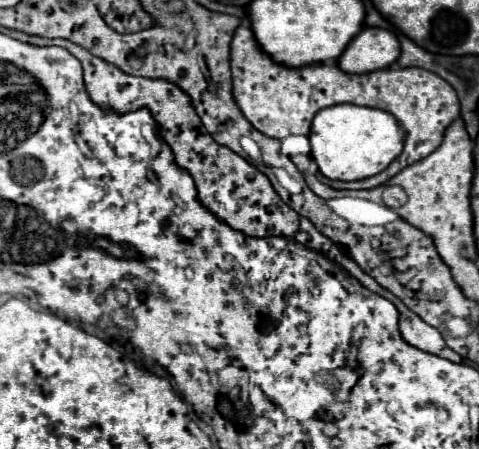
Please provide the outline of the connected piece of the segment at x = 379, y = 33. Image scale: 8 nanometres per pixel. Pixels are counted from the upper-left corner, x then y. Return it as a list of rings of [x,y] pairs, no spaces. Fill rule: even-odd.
[[[366,26],[352,38],[344,54],[338,58],[338,66],[350,74],[364,74],[392,66],[398,56],[400,42],[394,32]]]

